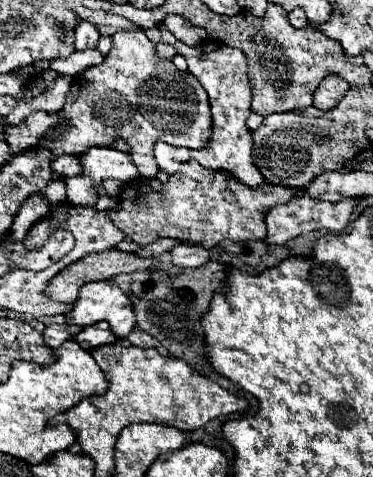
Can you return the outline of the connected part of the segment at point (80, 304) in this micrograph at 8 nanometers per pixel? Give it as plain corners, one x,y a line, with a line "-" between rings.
107,280
87,282
85,286
81,286
71,312
67,312
65,316
67,324
77,326
89,326
91,322
99,320
107,320
111,332
119,340
125,340
131,328
135,328
135,316
129,298
119,286

